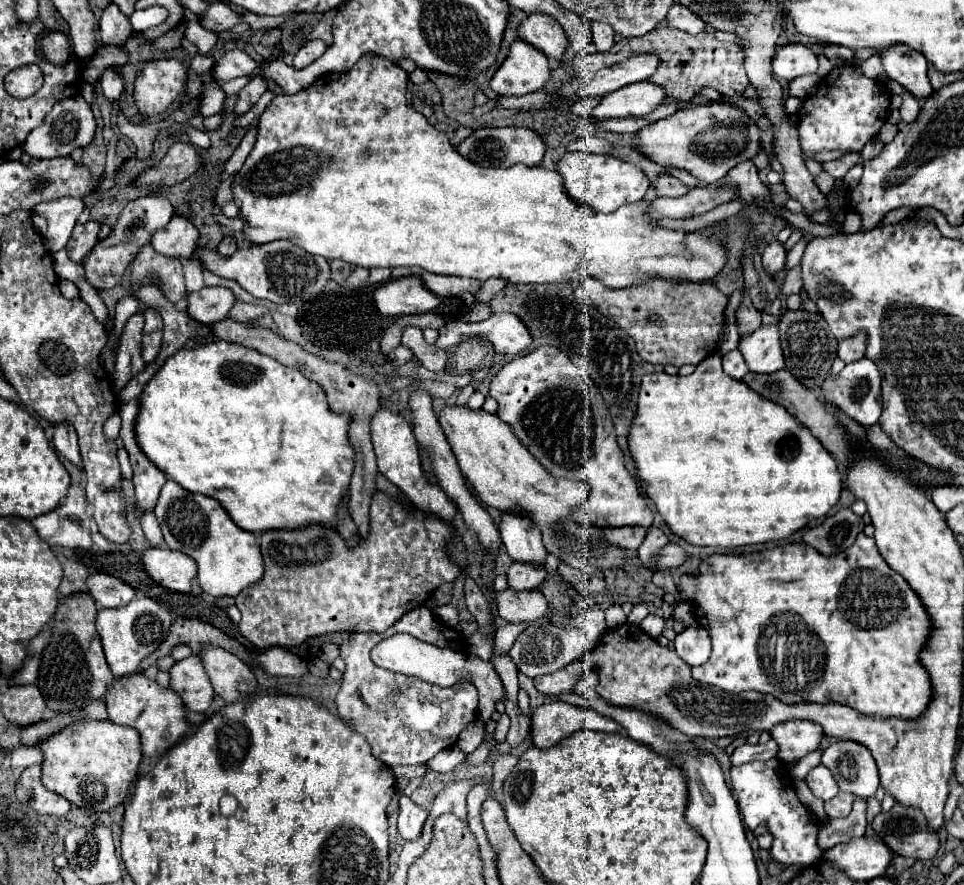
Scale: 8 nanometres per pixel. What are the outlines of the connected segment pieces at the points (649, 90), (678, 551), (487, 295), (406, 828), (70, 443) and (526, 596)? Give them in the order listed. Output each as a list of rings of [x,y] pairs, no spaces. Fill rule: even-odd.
[[[651,81],[625,85],[609,95],[593,109],[595,119],[611,119],[611,117],[645,117],[665,105],[667,93],[661,85]]]
[[[667,543],[667,545],[659,551],[659,555],[655,557],[655,567],[657,567],[657,569],[675,569],[675,567],[679,567],[685,559],[687,559],[687,555],[685,555],[685,551],[683,551],[679,545]]]
[[[490,278],[483,283],[479,293],[475,294],[478,303],[488,304],[496,292],[501,291],[506,285],[507,281],[502,278]]]
[[[401,795],[399,797],[399,833],[405,841],[415,841],[419,839],[421,835],[421,829],[423,829],[423,823],[427,819],[427,811],[421,809],[419,805],[415,805],[409,797]]]
[[[55,423],[53,427],[55,427],[55,433],[53,433],[55,449],[81,469],[83,463],[81,463],[81,455],[79,455],[79,447],[77,447],[75,429],[73,427],[65,427],[65,423]]]
[[[495,591],[495,605],[497,613],[509,623],[539,619],[549,609],[541,591]]]

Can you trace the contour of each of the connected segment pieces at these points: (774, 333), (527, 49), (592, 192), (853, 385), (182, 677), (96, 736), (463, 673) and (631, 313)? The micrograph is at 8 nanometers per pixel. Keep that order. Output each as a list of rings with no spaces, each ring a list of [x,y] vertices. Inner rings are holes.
[[[761,325],[753,333],[741,337],[739,351],[753,373],[775,373],[785,365],[779,341],[779,325]]]
[[[517,39],[511,43],[505,61],[491,79],[497,95],[525,95],[543,89],[549,81],[547,57],[533,45]]]
[[[565,153],[557,161],[557,173],[563,177],[565,193],[575,203],[587,205],[601,213],[611,213],[611,211],[617,211],[621,205],[641,201],[651,185],[651,181],[641,169],[617,157],[607,157],[597,153]]]
[[[867,357],[845,365],[845,369],[839,375],[827,375],[827,379],[821,383],[821,393],[823,393],[825,401],[837,405],[841,411],[845,411],[851,419],[855,419],[863,427],[875,425],[881,417],[881,411],[883,411],[881,373],[879,373],[877,365]]]
[[[197,655],[177,661],[169,669],[169,687],[173,687],[183,705],[195,713],[205,711],[215,695]]]
[[[77,721],[71,723],[69,727],[53,733],[49,739],[41,739],[37,743],[37,747],[43,753],[43,763],[41,763],[41,783],[65,797],[67,801],[71,801],[71,805],[75,807],[85,807],[91,809],[95,813],[107,811],[115,805],[121,805],[127,799],[129,793],[129,785],[131,781],[135,781],[137,773],[139,773],[139,761],[141,761],[141,745],[139,745],[139,737],[137,731],[133,727],[121,727],[107,721]]]
[[[391,635],[389,639],[377,643],[371,651],[371,660],[378,667],[389,669],[393,673],[403,673],[409,677],[417,677],[421,681],[427,681],[431,685],[439,685],[439,687],[451,687],[455,683],[461,681],[469,681],[477,687],[479,691],[479,717],[481,721],[489,721],[491,713],[495,709],[495,701],[503,699],[503,685],[501,679],[497,677],[493,665],[489,661],[479,659],[473,653],[465,653],[465,651],[455,651],[449,647],[437,647],[437,645],[429,645],[423,643],[419,639],[413,639],[411,635]]]
[[[661,277],[625,289],[605,287],[597,279],[581,279],[575,287],[575,295],[579,301],[597,307],[605,317],[625,329],[629,337],[633,337],[643,361],[675,367],[685,363],[697,365],[705,357],[713,355],[721,337],[723,311],[729,299],[713,283],[675,283]]]

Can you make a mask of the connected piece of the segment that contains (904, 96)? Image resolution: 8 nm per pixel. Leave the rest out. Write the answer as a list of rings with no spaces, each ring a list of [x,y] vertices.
[[[887,81],[887,89],[893,93],[893,95],[899,95],[901,97],[901,107],[899,107],[899,113],[901,113],[901,119],[905,121],[905,123],[911,123],[915,117],[917,117],[917,113],[919,113],[919,101],[917,101],[917,97],[913,95],[913,93],[909,93],[903,85],[899,85],[899,83],[895,83],[895,81]]]

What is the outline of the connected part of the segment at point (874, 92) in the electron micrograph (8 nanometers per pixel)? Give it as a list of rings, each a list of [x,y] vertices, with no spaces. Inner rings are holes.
[[[847,67],[827,75],[815,95],[811,95],[799,109],[799,143],[803,159],[815,159],[819,163],[839,159],[847,153],[861,153],[867,141],[877,137],[885,123],[889,109],[889,93],[885,85],[875,79],[867,79],[859,69]]]

